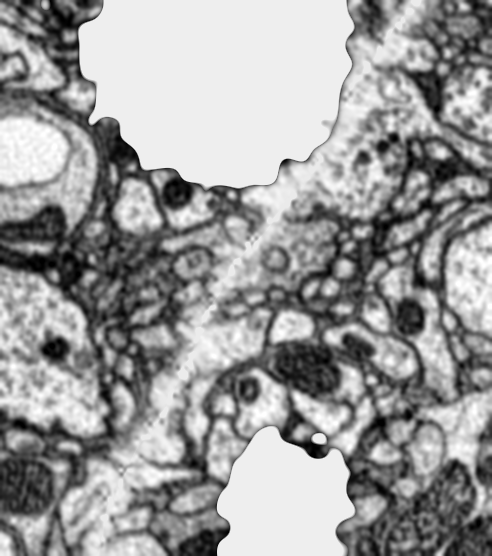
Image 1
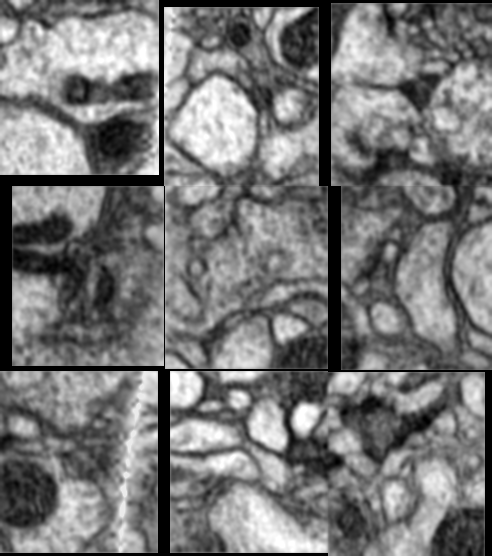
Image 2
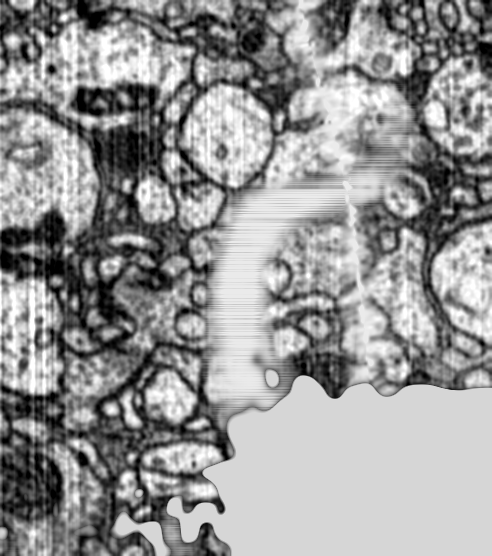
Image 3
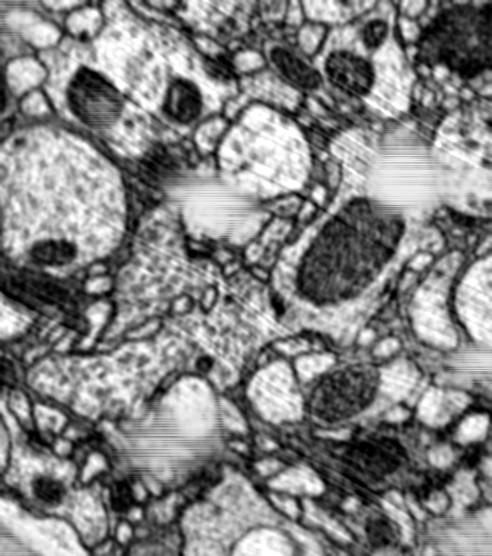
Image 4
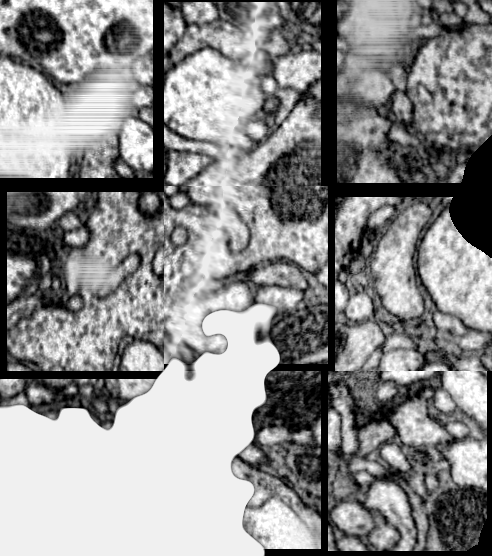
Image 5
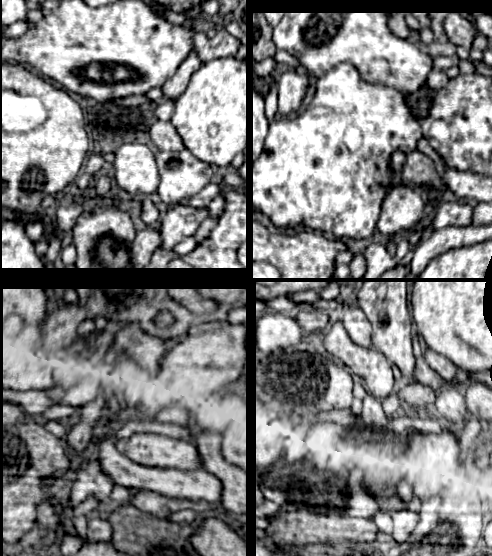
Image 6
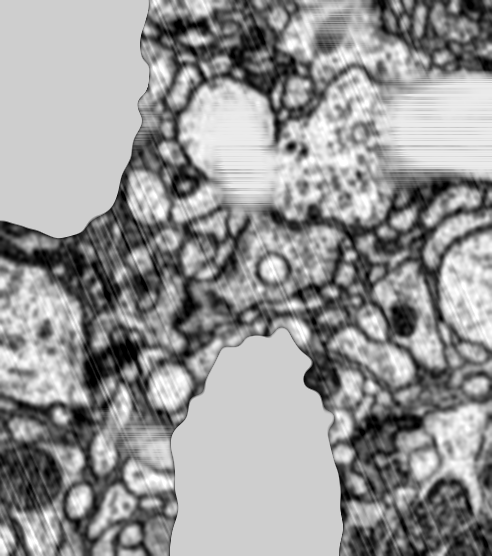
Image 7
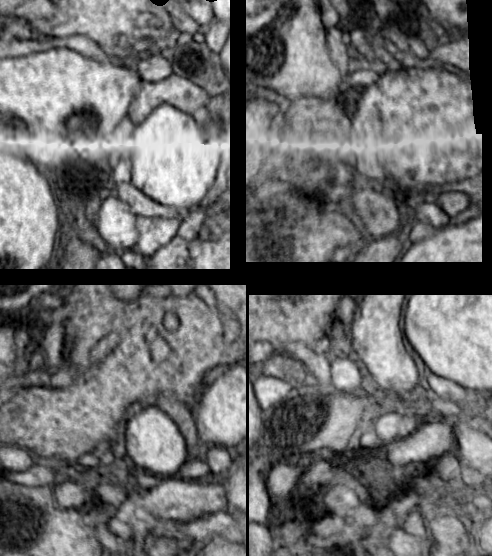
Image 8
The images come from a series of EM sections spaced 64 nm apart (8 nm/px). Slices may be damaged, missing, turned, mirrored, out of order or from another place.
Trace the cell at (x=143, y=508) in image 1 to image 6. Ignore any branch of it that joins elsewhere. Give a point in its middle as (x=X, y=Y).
(x=99, y=530)

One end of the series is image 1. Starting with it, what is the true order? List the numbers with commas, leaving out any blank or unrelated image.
1, 7, 6, 3, 2, 8, 5, 4

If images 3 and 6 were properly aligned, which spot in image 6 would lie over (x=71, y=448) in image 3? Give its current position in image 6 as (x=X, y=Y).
(x=43, y=429)

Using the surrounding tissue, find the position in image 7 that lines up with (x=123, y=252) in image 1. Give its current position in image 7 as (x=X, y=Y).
(x=127, y=244)

